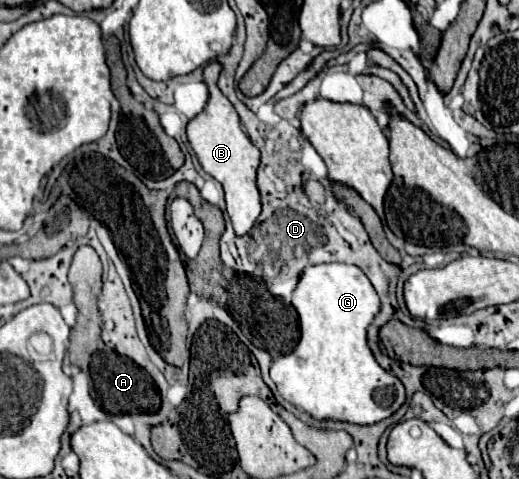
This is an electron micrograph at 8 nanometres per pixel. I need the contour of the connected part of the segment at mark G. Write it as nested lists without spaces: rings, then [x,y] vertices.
[[[346,263],[306,267],[292,291],[292,307],[298,313],[300,339],[292,353],[274,357],[270,365],[280,395],[316,419],[372,425],[396,413],[404,403],[404,387],[376,363],[366,343],[366,329],[380,311],[368,277]]]

